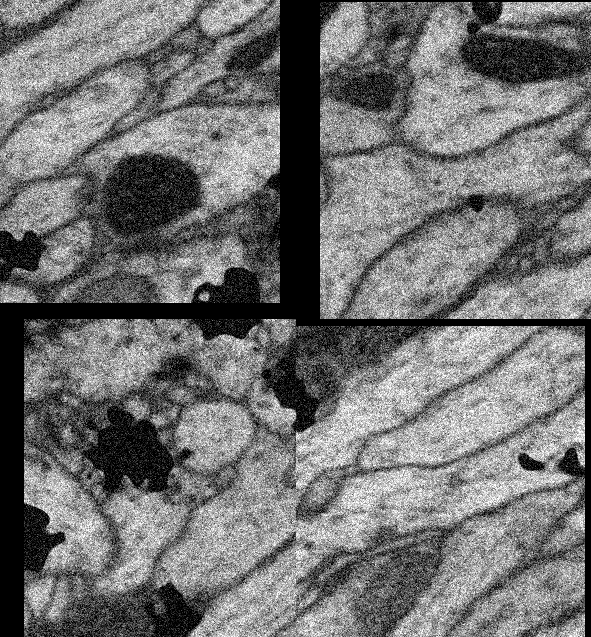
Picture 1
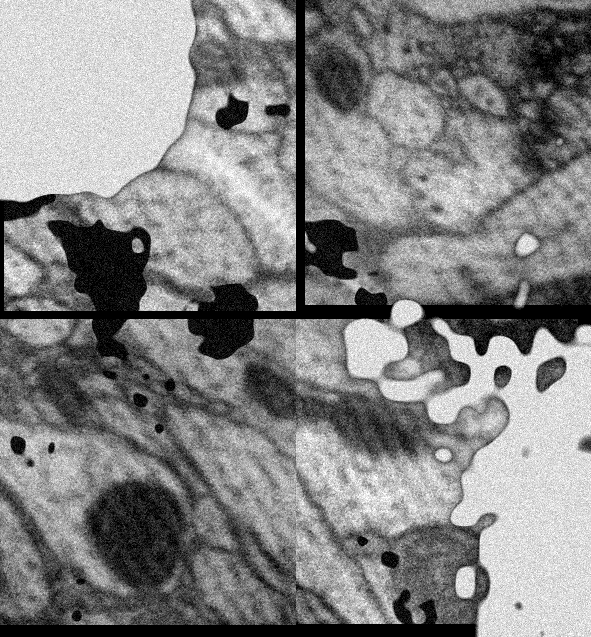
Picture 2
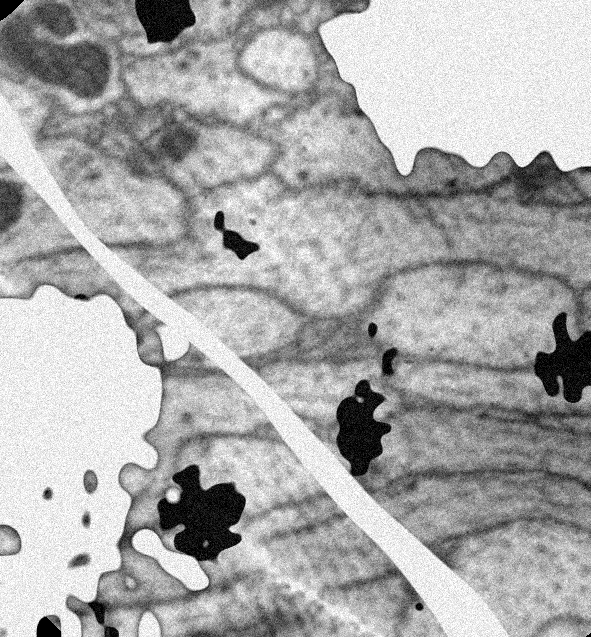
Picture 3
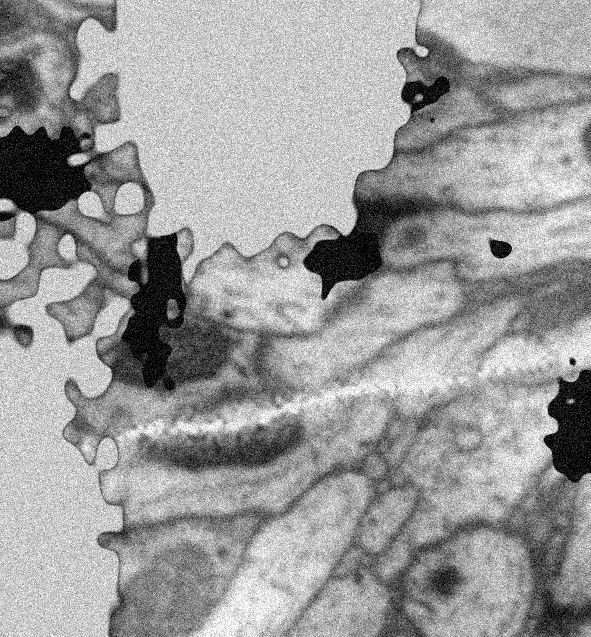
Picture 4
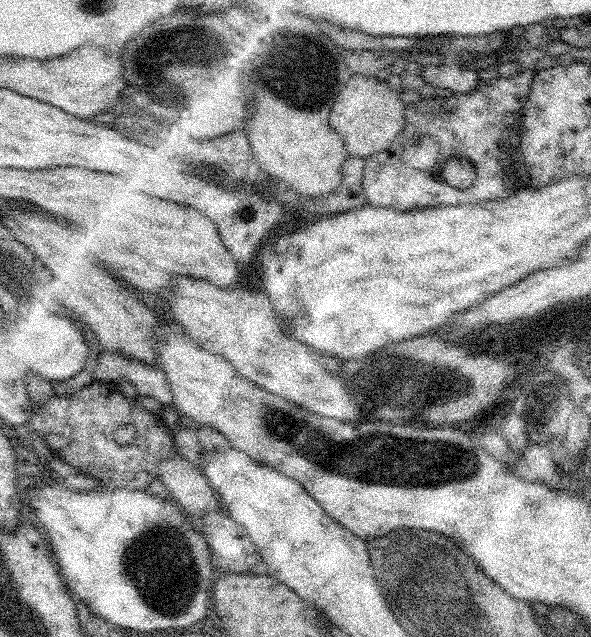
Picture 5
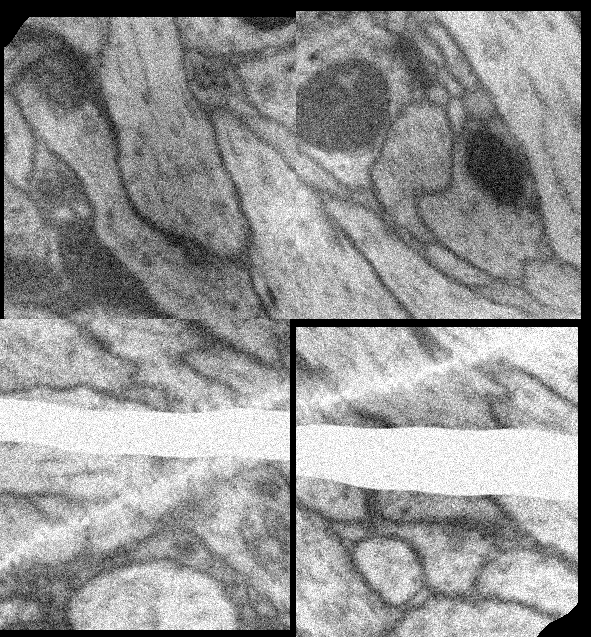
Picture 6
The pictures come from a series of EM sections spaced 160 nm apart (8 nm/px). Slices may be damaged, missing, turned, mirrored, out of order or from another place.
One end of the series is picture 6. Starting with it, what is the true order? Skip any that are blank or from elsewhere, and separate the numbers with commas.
6, 4, 5, 2, 1, 3

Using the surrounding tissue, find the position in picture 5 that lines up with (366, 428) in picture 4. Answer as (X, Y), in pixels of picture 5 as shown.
(228, 428)

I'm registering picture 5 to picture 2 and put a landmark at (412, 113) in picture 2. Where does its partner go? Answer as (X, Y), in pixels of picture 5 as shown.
(382, 116)

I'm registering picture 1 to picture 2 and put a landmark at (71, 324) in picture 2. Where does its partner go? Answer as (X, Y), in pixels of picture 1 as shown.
(207, 7)

